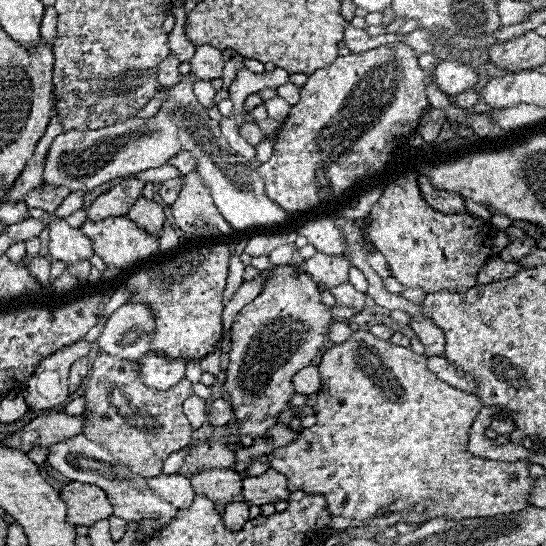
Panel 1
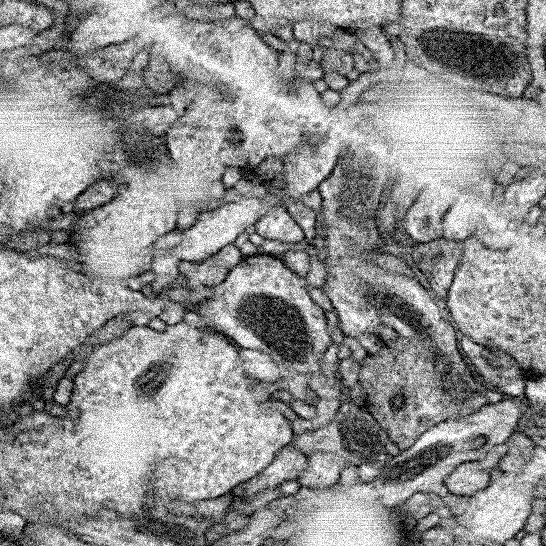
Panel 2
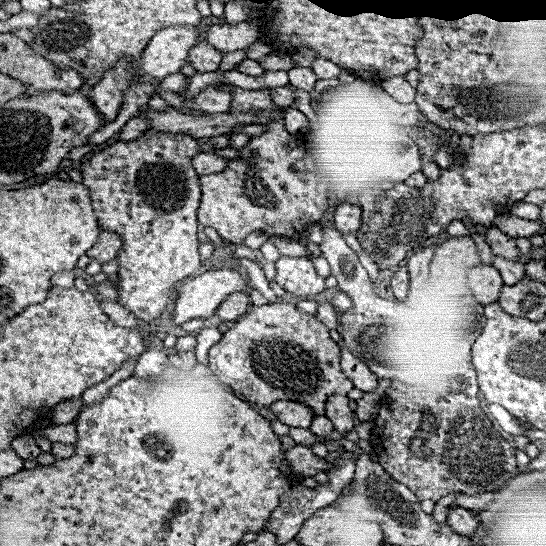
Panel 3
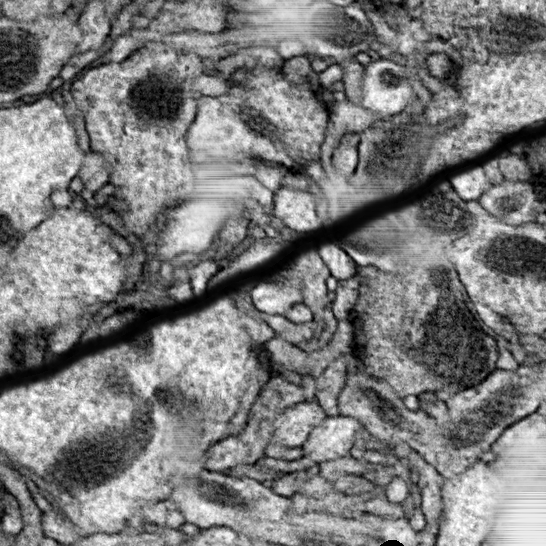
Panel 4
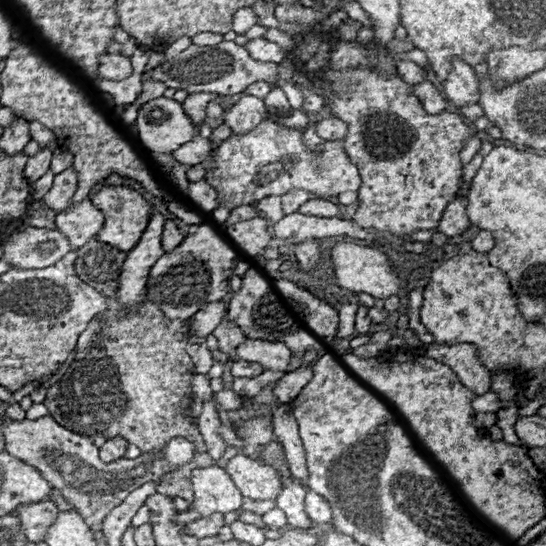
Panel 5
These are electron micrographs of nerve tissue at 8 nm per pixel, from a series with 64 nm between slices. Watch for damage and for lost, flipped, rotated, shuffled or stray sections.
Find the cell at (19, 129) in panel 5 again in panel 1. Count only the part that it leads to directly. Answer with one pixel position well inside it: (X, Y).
(64, 244)

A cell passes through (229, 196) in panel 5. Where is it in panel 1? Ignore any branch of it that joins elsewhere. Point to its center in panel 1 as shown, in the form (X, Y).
(333, 160)

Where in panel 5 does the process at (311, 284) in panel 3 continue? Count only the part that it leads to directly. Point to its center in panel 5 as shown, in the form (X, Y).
(250, 238)

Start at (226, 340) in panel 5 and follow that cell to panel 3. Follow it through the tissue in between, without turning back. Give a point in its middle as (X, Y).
(337, 410)

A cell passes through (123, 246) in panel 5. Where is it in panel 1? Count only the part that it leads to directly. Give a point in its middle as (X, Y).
(119, 242)

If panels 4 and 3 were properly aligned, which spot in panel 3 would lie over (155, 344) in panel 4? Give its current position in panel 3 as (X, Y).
(177, 458)

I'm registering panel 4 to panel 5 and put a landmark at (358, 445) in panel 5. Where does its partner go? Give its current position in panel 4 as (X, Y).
(184, 386)

